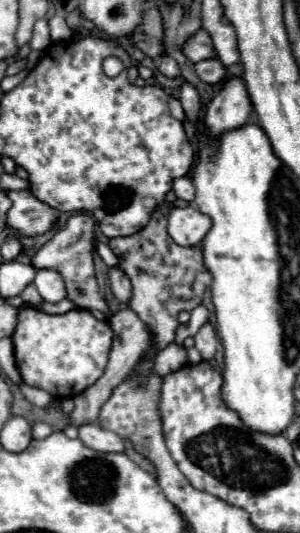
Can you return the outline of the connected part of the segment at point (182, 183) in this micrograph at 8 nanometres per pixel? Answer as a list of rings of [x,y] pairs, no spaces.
[[[188,175],[174,179],[172,191],[176,193],[178,199],[184,199],[184,201],[188,201],[188,203],[194,201],[194,185],[192,185],[192,179],[190,179]]]

